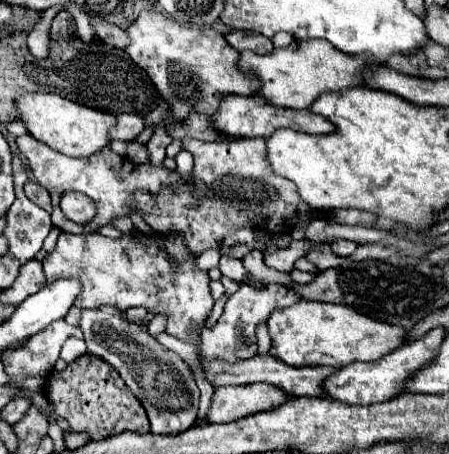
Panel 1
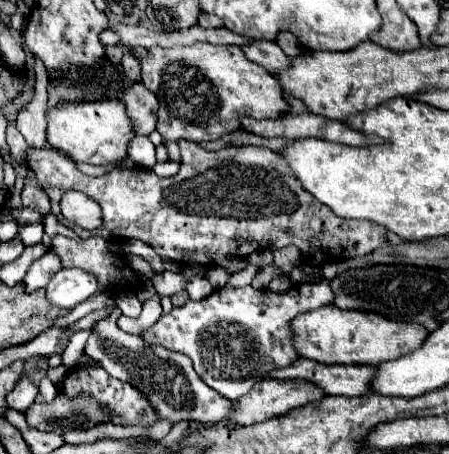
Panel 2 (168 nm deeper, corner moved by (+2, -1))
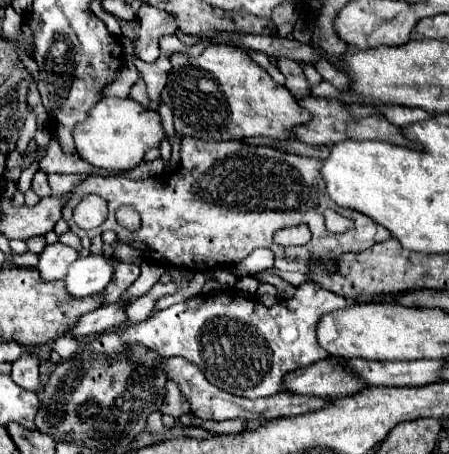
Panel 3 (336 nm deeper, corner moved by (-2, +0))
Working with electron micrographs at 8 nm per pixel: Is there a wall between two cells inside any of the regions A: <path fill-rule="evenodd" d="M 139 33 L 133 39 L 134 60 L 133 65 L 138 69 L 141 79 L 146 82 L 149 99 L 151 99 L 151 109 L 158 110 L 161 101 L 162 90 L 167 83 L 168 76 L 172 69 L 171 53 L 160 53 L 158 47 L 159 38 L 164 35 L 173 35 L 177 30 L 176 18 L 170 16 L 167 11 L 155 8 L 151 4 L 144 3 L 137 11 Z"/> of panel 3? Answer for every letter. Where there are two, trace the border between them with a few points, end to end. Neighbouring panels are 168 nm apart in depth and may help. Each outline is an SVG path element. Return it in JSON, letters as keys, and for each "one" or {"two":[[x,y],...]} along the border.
{"A":{"two":[[159,52],[153,62],[136,59]]}}

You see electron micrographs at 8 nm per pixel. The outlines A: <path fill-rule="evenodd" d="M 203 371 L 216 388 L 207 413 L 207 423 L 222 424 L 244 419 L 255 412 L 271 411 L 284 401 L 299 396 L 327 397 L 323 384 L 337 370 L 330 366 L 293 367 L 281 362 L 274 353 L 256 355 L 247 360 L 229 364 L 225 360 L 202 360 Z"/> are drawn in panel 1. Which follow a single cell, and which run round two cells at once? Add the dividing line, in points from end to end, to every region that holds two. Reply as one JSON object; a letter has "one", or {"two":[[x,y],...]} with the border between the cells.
{"A":{"two":[[216,388],[227,384],[238,385],[267,382],[292,396]]}}

